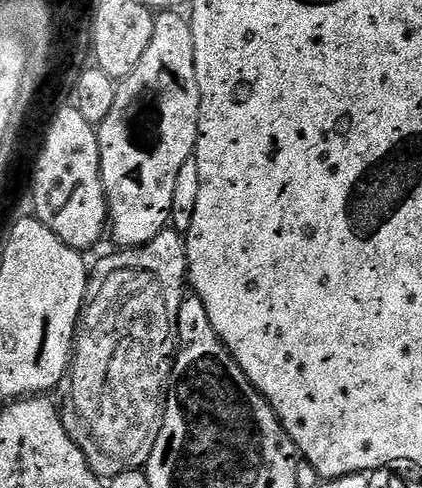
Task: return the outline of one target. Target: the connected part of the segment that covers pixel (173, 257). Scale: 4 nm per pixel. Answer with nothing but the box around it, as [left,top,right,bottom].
[69,227,189,470]

